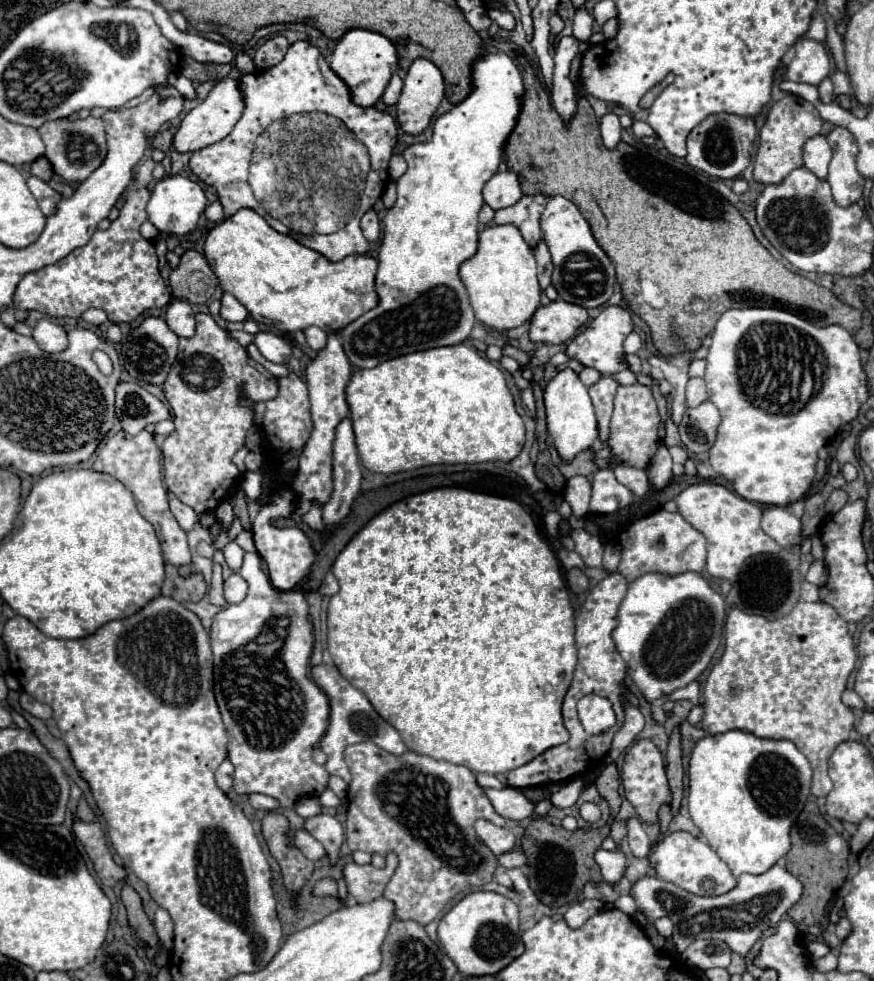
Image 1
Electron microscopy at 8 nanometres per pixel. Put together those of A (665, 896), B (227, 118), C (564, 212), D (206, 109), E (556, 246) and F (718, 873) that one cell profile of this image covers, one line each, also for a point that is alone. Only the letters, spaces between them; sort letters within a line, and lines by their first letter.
A
B D
C E
F

